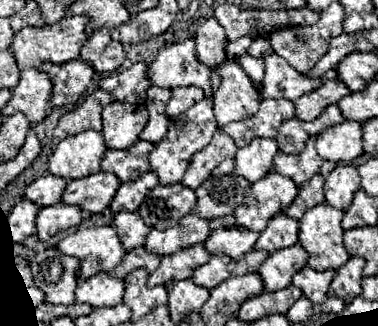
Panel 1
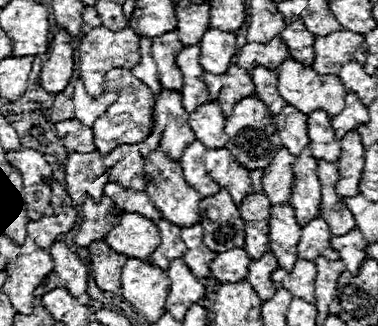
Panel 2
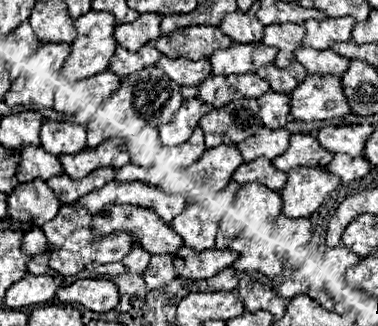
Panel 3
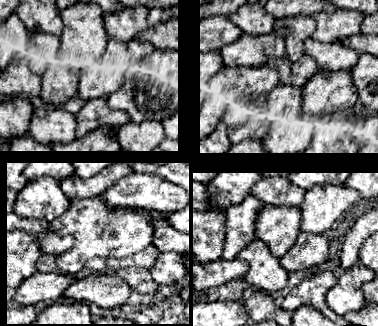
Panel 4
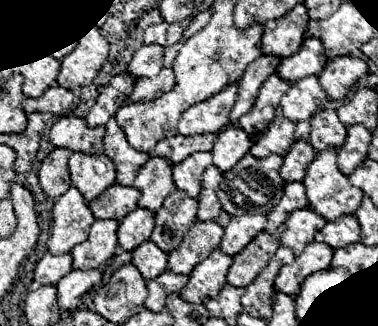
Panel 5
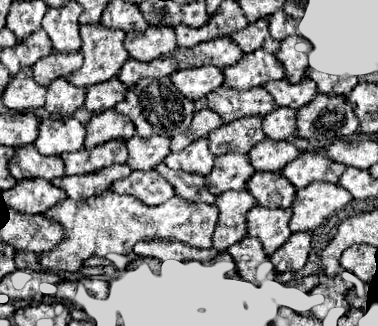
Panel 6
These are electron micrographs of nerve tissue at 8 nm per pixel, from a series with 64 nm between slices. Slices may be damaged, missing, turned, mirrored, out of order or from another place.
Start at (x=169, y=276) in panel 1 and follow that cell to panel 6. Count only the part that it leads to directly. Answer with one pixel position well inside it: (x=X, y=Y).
(x=257, y=67)

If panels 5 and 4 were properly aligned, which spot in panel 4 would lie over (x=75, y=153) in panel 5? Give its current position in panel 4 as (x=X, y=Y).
(x=280, y=256)

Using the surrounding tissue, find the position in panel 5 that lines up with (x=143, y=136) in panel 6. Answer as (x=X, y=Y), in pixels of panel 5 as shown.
(x=241, y=155)

